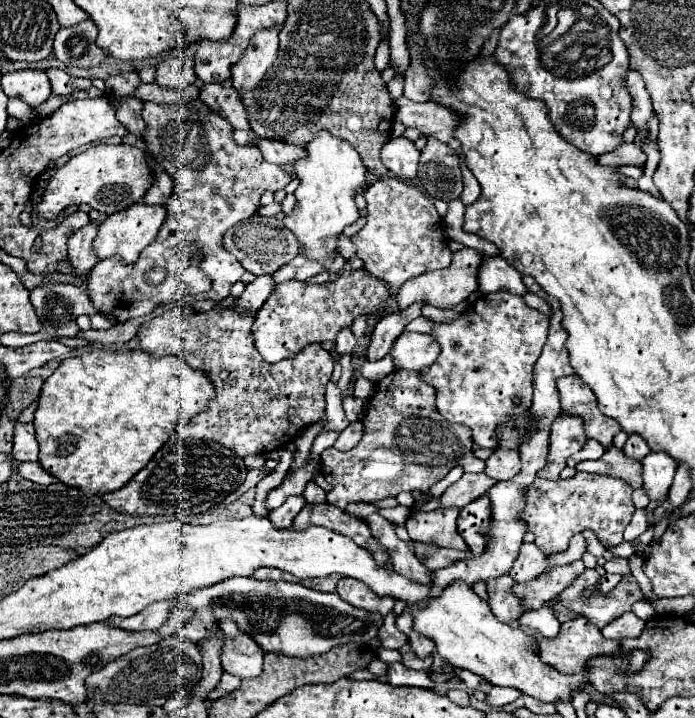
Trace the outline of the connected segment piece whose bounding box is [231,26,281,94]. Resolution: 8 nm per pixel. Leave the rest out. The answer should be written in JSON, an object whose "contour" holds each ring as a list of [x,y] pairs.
{"contour":[[[281,26],[273,28],[273,30],[261,30],[253,36],[249,50],[245,50],[243,58],[237,62],[237,66],[233,66],[233,88],[239,90],[239,94],[247,94],[251,90],[255,90],[261,82],[261,78],[265,78],[269,66],[273,66],[275,58],[277,58],[277,48],[279,48],[279,34]]]}

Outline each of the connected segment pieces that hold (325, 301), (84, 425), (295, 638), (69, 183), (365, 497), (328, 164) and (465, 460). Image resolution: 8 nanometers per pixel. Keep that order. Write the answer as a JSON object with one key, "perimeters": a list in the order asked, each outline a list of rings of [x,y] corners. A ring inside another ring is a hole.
{"perimeters":[[[[343,270],[335,280],[323,282],[323,284],[309,284],[309,282],[299,282],[299,280],[287,280],[283,284],[277,284],[273,294],[265,300],[265,304],[259,308],[257,318],[253,322],[253,340],[257,350],[267,362],[279,362],[285,358],[293,358],[299,350],[303,350],[309,344],[315,342],[333,342],[335,336],[353,324],[355,318],[359,316],[371,316],[377,314],[385,308],[385,302],[391,298],[389,288],[381,278],[373,278],[373,274],[365,270]]],[[[99,350],[67,358],[45,380],[39,406],[35,410],[35,432],[41,466],[67,486],[77,486],[91,494],[113,492],[127,484],[153,454],[173,436],[181,418],[193,418],[207,410],[215,386],[205,370],[193,370],[179,356],[155,358],[145,350]]],[[[227,578],[217,586],[189,592],[179,600],[191,610],[209,608],[221,622],[231,618],[243,634],[249,634],[265,652],[281,652],[293,658],[325,654],[335,646],[349,642],[371,642],[377,636],[383,618],[367,610],[355,608],[341,600],[335,592],[317,592],[301,584],[285,580],[259,582],[255,578]]],[[[97,144],[73,158],[69,158],[51,178],[45,188],[37,214],[53,220],[61,210],[75,204],[87,204],[103,214],[115,214],[139,202],[153,184],[153,170],[145,160],[145,152],[129,144]]],[[[395,370],[377,382],[377,390],[363,416],[363,440],[347,452],[339,452],[331,446],[321,454],[321,474],[331,484],[331,490],[327,492],[329,504],[345,510],[345,506],[353,502],[375,502],[413,490],[427,492],[455,468],[455,434],[469,434],[469,428],[445,420],[435,406],[435,394],[437,392],[425,384],[419,370]]],[[[319,130],[317,136],[305,146],[305,150],[307,156],[293,162],[293,170],[301,180],[299,188],[295,190],[299,206],[295,206],[291,216],[283,218],[283,224],[307,248],[309,258],[321,260],[329,272],[339,272],[343,270],[345,260],[335,254],[337,236],[347,224],[353,224],[359,218],[355,192],[367,182],[367,170],[361,162],[361,156],[357,156],[357,150],[353,150],[349,142],[329,134],[327,130]]],[[[467,452],[467,454],[459,456],[459,462],[457,464],[463,466],[465,472],[483,472],[485,470],[485,462],[479,460],[479,458],[475,458],[473,452]]]]}

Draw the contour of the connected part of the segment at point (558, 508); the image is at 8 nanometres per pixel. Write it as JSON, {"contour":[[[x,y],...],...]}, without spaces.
{"contour":[[[577,472],[573,478],[557,482],[535,478],[527,488],[527,506],[521,518],[527,522],[529,530],[535,534],[535,544],[545,550],[545,554],[563,552],[571,536],[585,528],[591,528],[603,546],[617,546],[623,542],[623,530],[635,512],[631,494],[633,488],[613,476]]]}

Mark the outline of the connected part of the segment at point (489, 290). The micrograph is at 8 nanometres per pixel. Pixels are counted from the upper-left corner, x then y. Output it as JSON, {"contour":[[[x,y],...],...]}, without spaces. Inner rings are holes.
{"contour":[[[483,256],[479,266],[479,294],[493,294],[499,290],[519,296],[527,292],[521,274],[509,266],[503,256]]]}

